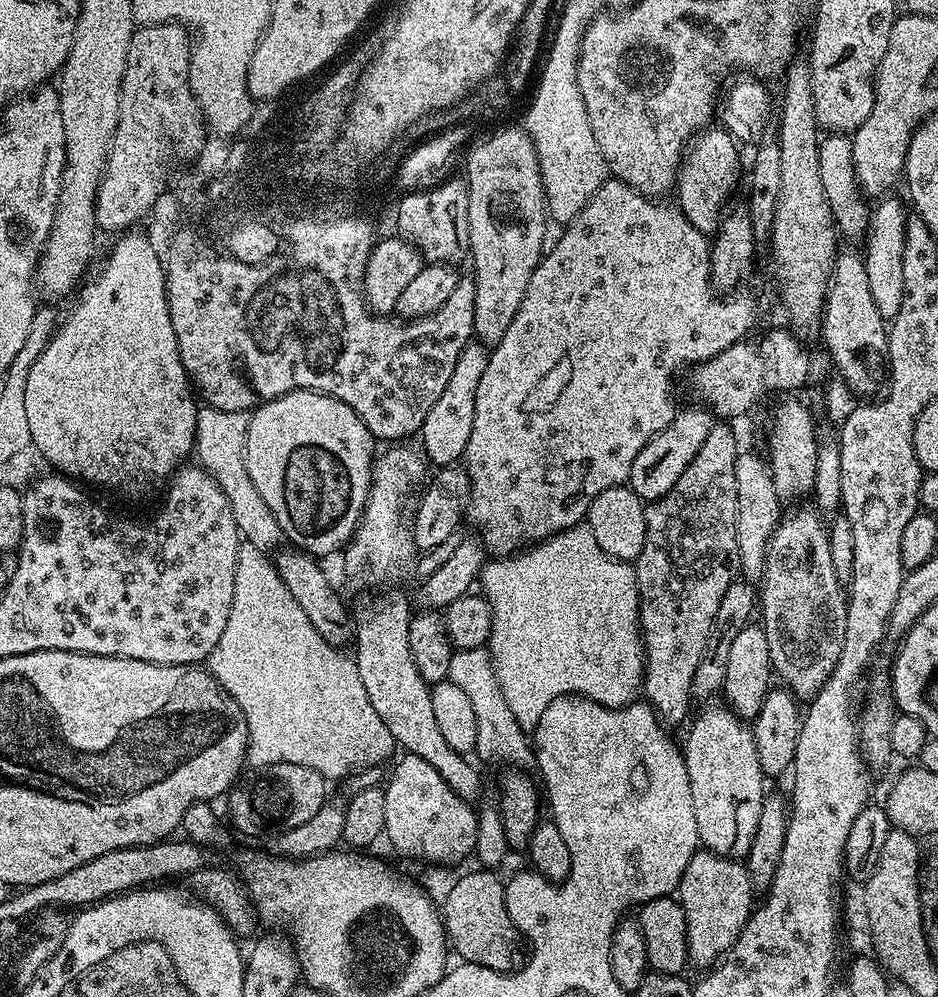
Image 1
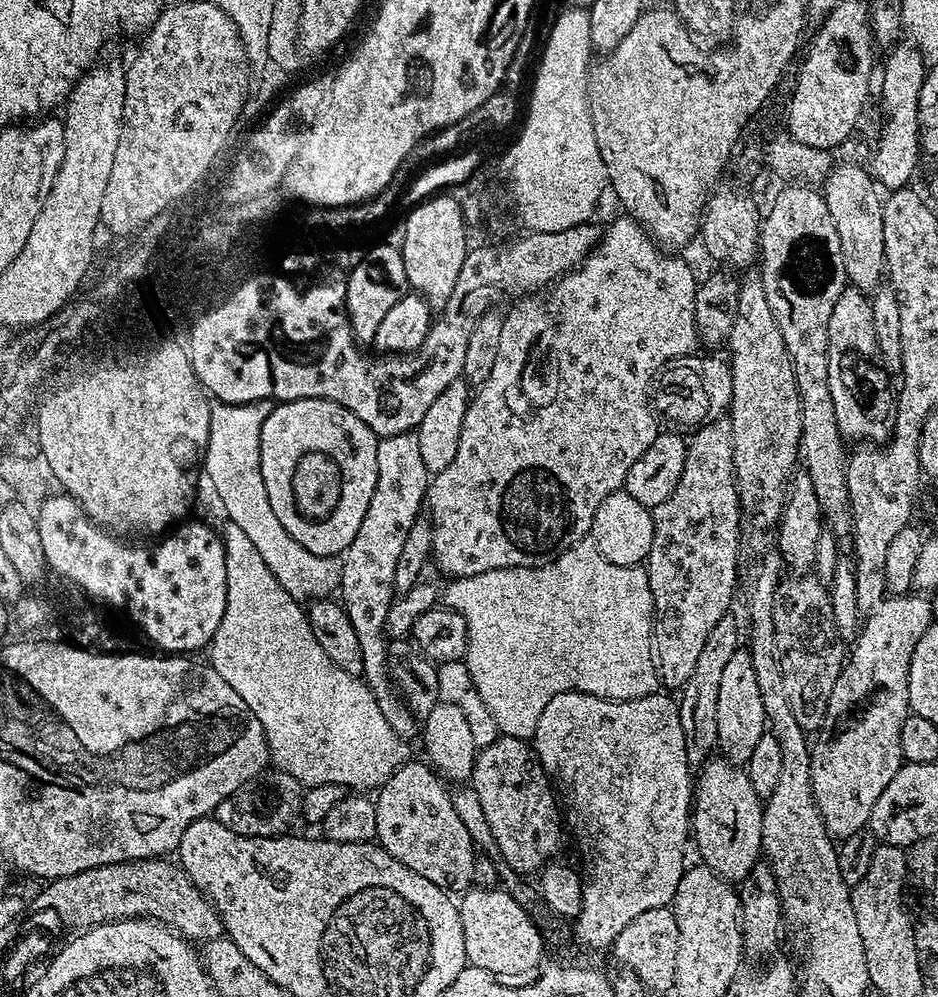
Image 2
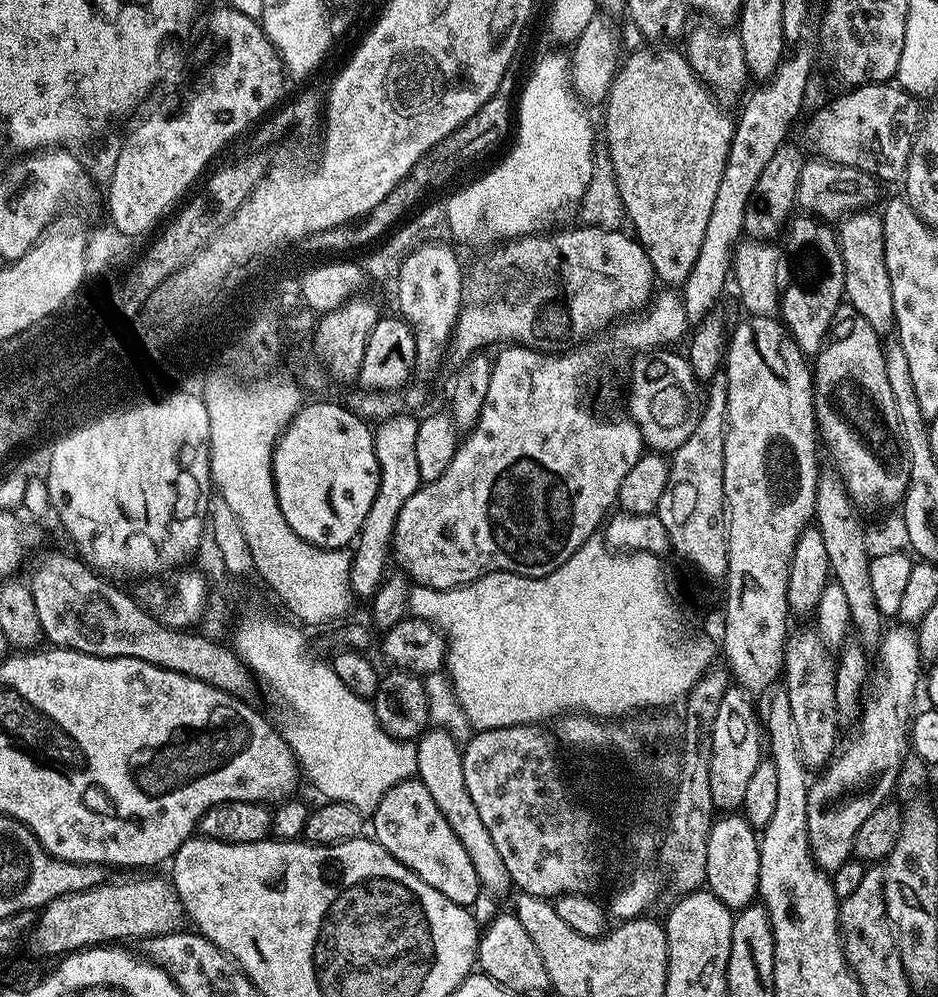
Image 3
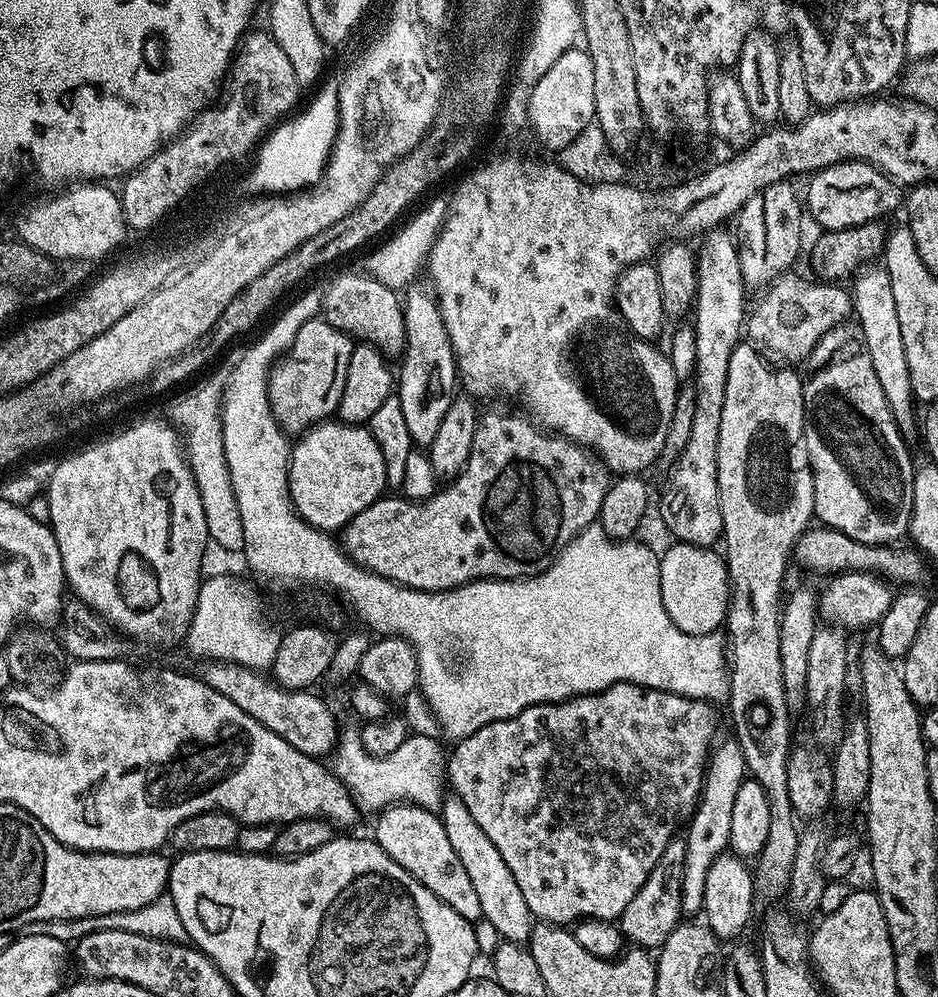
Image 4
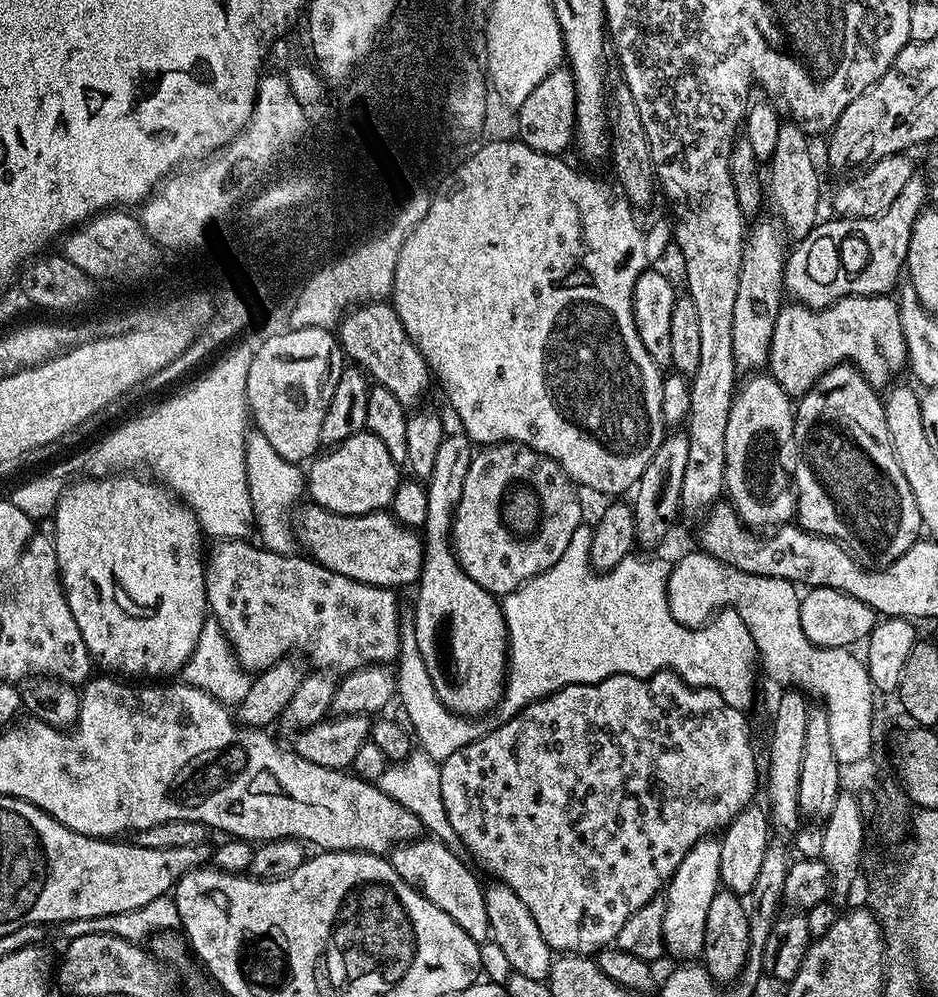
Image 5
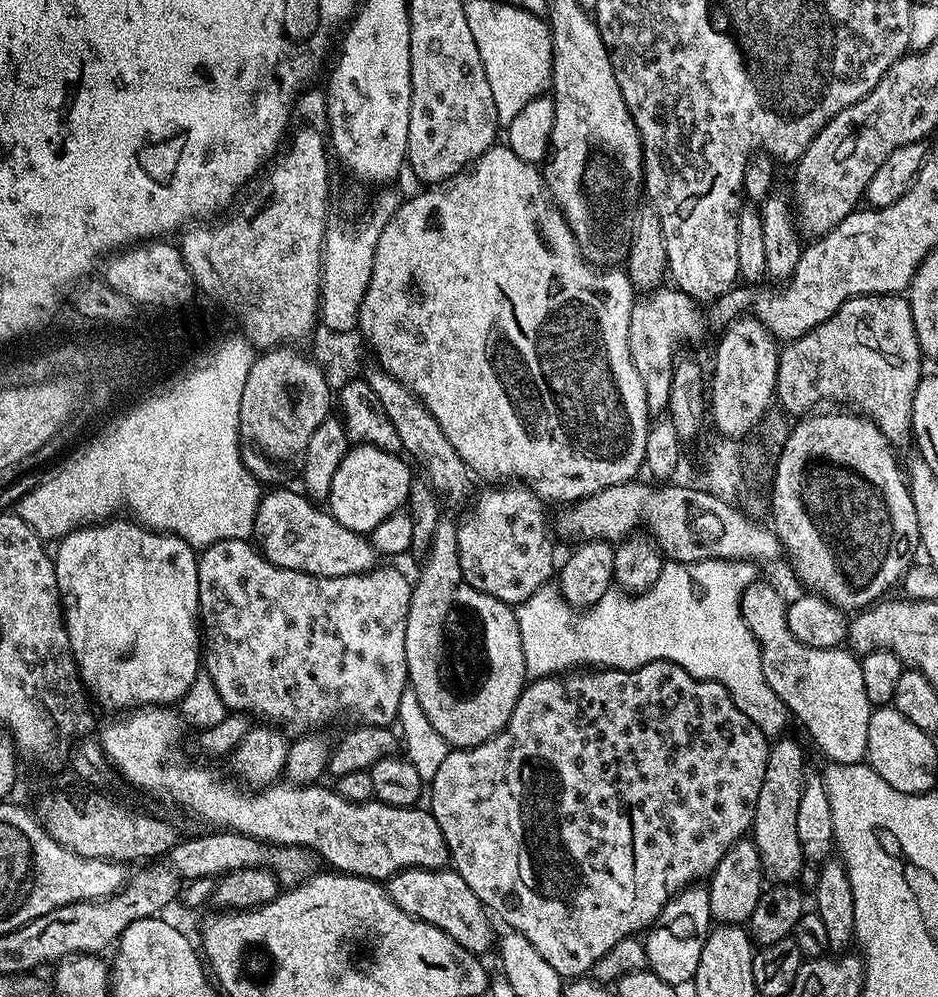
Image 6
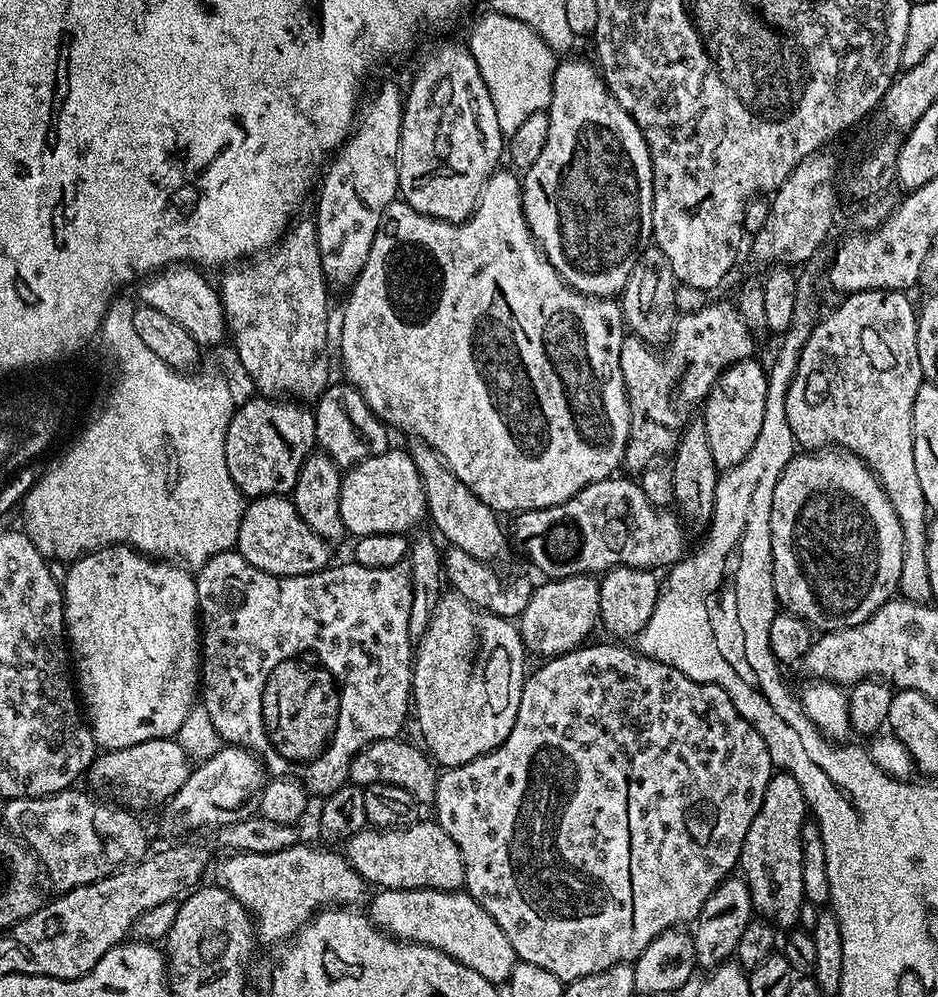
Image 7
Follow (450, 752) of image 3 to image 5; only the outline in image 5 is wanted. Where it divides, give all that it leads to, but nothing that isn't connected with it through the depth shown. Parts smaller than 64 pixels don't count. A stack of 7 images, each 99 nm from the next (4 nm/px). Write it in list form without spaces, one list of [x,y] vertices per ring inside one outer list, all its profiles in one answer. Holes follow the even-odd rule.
[[[492,882],[492,885],[484,888],[484,901],[486,902],[490,940],[502,948],[513,973],[526,978],[547,981],[554,953],[546,942],[546,938],[542,938],[542,930],[538,930],[538,922],[534,922],[530,910],[526,910],[526,906],[514,894],[514,890],[510,890],[499,882]]]

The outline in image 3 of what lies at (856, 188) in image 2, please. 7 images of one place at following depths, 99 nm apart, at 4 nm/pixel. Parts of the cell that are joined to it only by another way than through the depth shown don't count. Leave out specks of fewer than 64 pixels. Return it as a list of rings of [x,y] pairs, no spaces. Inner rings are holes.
[[[861,210],[845,216],[838,224],[842,262],[844,263],[844,294],[847,303],[874,330],[881,334],[893,331],[894,294],[890,290],[890,274],[886,274],[886,250],[884,249],[884,218],[879,211]]]

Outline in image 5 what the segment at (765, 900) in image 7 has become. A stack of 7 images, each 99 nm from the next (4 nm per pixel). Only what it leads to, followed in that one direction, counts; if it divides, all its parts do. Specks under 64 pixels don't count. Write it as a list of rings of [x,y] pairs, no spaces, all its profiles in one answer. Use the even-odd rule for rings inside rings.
[[[784,690],[772,712],[772,733],[768,736],[768,804],[766,811],[771,827],[780,832],[795,833],[801,827],[798,806],[798,778],[802,770],[802,754],[806,743],[806,718],[809,699],[799,690]]]

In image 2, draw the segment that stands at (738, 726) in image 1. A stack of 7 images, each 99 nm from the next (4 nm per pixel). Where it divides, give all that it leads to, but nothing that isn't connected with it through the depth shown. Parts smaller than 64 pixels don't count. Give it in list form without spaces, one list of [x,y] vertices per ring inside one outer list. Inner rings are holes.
[[[727,758],[709,759],[699,769],[698,779],[694,784],[694,803],[690,813],[690,832],[694,837],[694,848],[700,851],[703,867],[729,882],[739,882],[750,874],[750,870],[761,859],[764,843],[762,842],[762,818],[764,810],[762,797],[750,786],[750,778],[743,767],[737,766]]]

